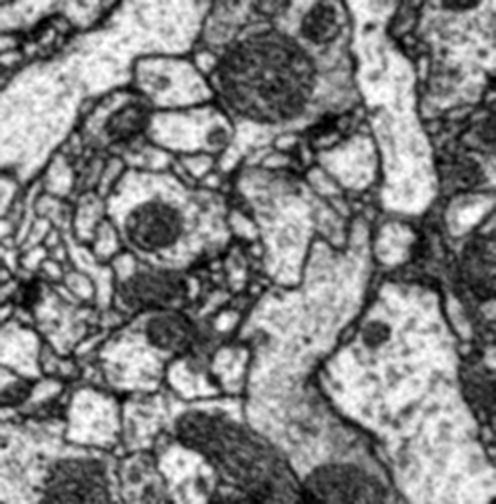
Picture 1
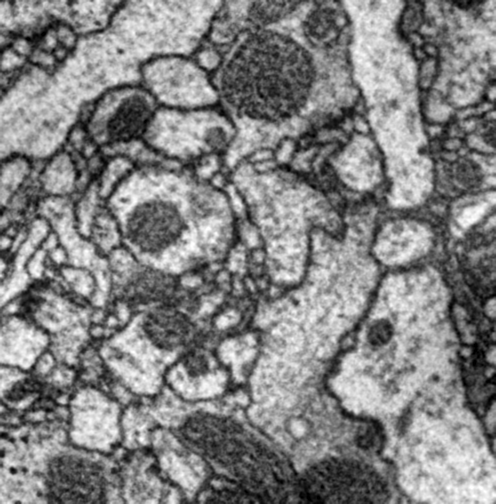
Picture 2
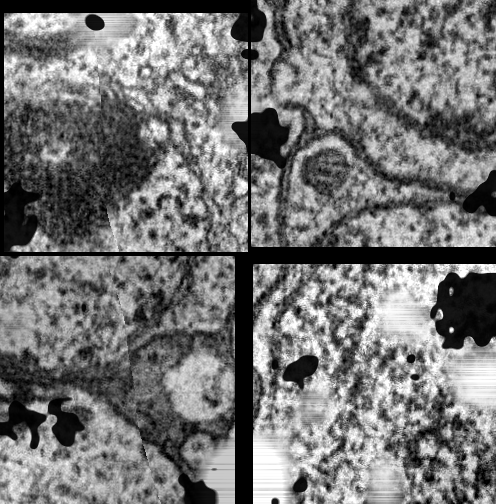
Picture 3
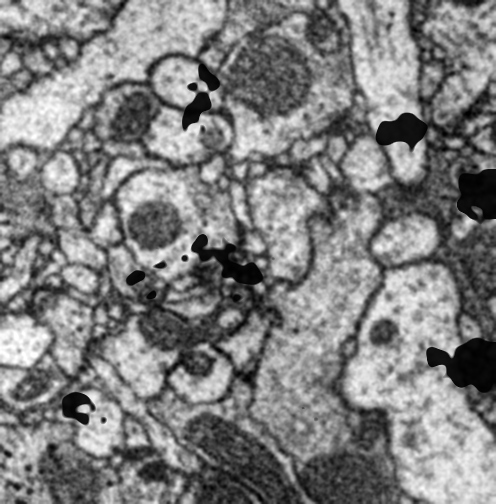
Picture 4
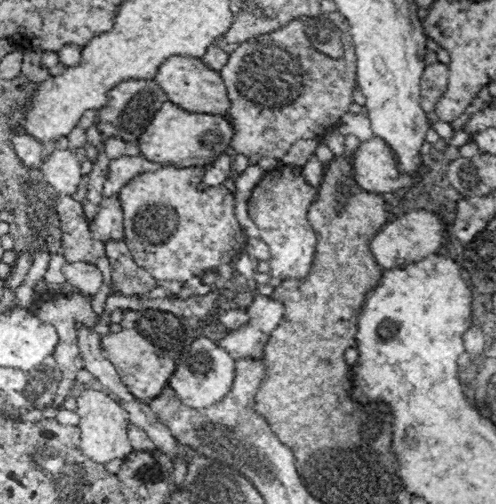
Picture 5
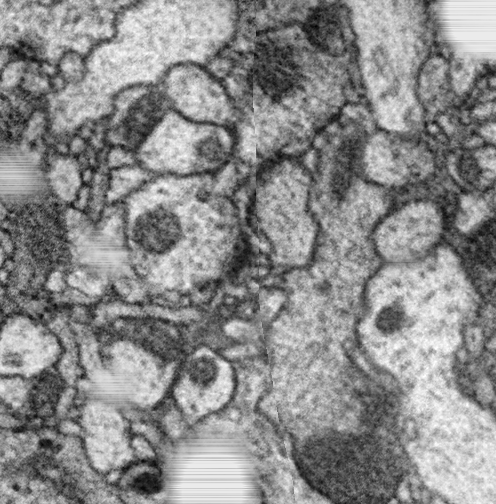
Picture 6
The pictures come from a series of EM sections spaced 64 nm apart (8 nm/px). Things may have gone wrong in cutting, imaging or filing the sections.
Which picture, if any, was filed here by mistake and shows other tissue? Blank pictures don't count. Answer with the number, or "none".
3

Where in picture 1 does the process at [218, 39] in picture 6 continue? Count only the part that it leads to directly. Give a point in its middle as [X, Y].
[20, 129]

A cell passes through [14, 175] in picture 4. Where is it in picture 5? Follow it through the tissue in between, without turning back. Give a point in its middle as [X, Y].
[30, 151]

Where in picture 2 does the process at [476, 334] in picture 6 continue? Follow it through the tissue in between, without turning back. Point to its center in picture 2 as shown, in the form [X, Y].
[470, 336]

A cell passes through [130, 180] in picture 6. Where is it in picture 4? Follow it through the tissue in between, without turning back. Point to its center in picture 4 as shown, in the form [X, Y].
[118, 171]

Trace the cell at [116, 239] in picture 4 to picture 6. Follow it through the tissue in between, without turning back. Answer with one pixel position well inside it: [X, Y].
[112, 227]

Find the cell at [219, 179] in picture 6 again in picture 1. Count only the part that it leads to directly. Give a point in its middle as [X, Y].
[198, 167]

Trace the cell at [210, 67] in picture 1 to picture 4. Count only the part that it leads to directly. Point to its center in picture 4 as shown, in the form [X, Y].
[212, 59]

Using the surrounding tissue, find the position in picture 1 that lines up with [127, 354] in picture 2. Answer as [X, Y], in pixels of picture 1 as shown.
[127, 354]

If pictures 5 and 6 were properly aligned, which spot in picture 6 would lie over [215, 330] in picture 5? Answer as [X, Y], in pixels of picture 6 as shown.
[216, 339]

